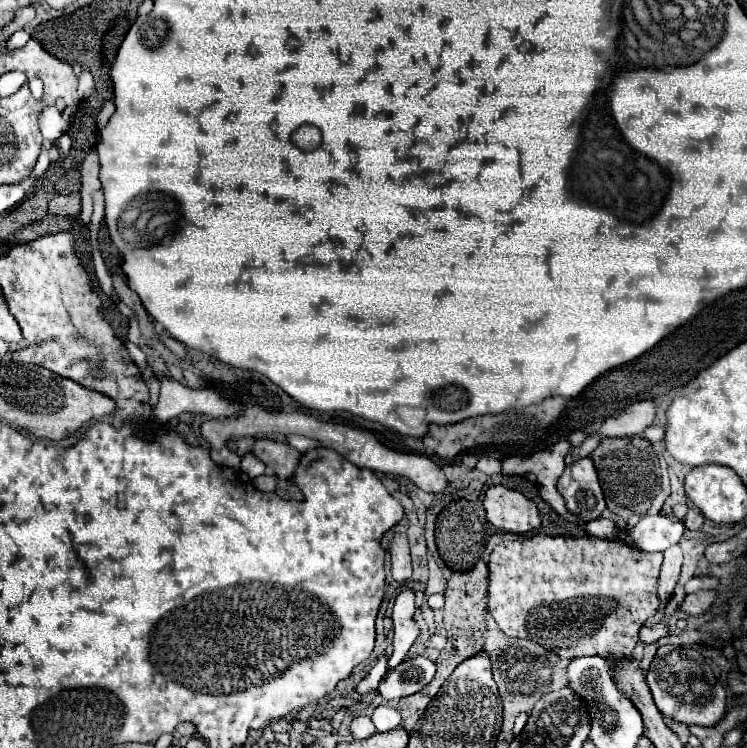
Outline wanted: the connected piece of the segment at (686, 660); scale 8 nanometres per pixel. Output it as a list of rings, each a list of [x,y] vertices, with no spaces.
[[[662,645],[648,669],[646,683],[652,691],[656,707],[680,723],[696,723],[704,727],[718,725],[726,715],[726,691],[712,675],[706,659],[692,647]]]

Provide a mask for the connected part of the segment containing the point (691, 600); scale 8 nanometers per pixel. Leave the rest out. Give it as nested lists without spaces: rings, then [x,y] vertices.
[[[698,591],[698,593],[690,593],[684,597],[684,601],[680,603],[680,611],[686,617],[700,617],[702,613],[706,613],[712,603],[716,599],[716,591]]]

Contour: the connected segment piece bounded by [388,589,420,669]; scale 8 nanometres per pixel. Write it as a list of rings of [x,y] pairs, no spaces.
[[[402,591],[396,601],[394,601],[394,613],[392,613],[392,621],[394,621],[394,651],[388,659],[388,667],[394,669],[394,665],[398,665],[408,649],[414,645],[414,641],[418,639],[420,627],[414,621],[414,593],[412,591]]]

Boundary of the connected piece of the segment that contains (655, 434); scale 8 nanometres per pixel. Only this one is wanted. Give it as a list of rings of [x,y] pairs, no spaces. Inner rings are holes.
[[[652,425],[652,427],[648,427],[642,435],[644,435],[650,443],[660,443],[660,441],[664,441],[664,433],[666,433],[666,427],[664,427],[664,425]]]

